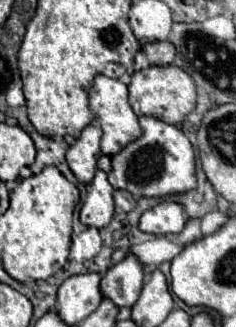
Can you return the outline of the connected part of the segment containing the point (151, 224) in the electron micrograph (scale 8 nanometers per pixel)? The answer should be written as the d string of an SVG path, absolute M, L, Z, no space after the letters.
M161 201L157 207L145 211L139 219L139 229L145 233L167 235L167 233L181 233L185 227L187 215L185 207L175 201Z

